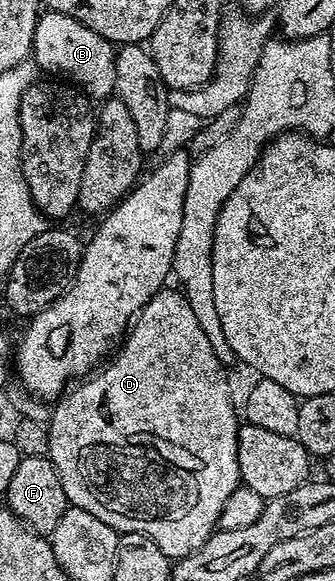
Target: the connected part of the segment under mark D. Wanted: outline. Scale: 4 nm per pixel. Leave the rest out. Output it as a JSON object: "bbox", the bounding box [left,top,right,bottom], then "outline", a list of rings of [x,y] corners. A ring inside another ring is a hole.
{"bbox":[47,288,242,560],"outline":[[[171,288],[159,290],[144,305],[143,312],[137,314],[135,322],[130,327],[130,333],[125,337],[111,361],[99,372],[93,373],[91,377],[84,380],[89,380],[89,382],[81,381],[79,383],[81,386],[77,390],[69,389],[66,396],[55,403],[56,411],[48,422],[50,448],[47,457],[51,458],[62,480],[62,492],[66,492],[69,503],[90,512],[90,516],[98,516],[98,520],[110,524],[120,534],[150,536],[150,540],[154,540],[154,544],[158,544],[158,548],[162,548],[162,552],[170,560],[185,558],[198,548],[202,548],[202,544],[206,544],[209,536],[216,533],[222,516],[222,508],[226,508],[226,500],[230,500],[230,494],[242,484],[238,468],[238,436],[242,422],[238,417],[238,406],[232,402],[228,387],[228,373],[229,371],[218,362],[217,356],[214,356],[210,341],[202,332],[202,327],[198,324],[193,309],[190,308],[187,296],[176,288],[175,290]]]}

